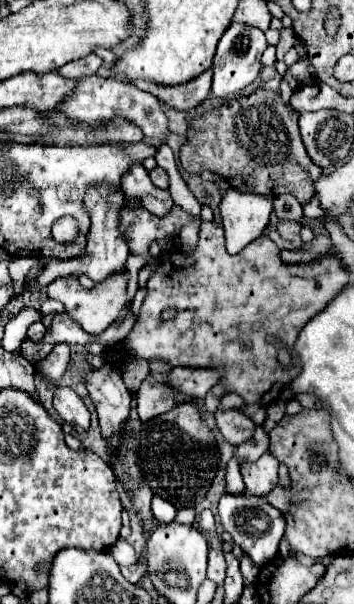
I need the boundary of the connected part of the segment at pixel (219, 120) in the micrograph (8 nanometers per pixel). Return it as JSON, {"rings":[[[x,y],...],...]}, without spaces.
{"rings":[[[257,90],[249,96],[233,98],[207,114],[195,116],[189,124],[187,142],[181,146],[179,160],[189,174],[201,174],[205,170],[215,172],[217,176],[227,180],[233,190],[261,194],[267,198],[275,198],[279,194],[291,194],[299,200],[299,204],[307,204],[315,196],[315,180],[323,176],[323,170],[311,162],[303,146],[297,126],[299,114],[293,110],[291,104],[285,104],[281,98],[269,100],[267,94],[269,92],[265,90]]]}

